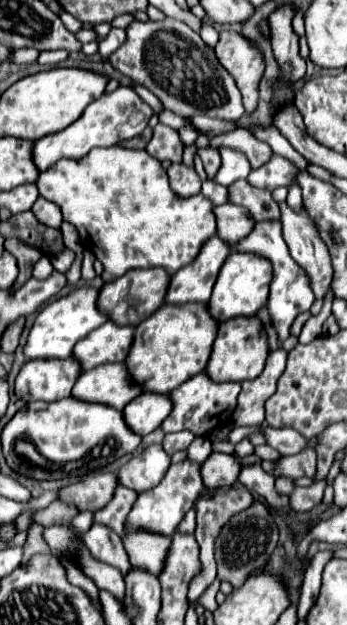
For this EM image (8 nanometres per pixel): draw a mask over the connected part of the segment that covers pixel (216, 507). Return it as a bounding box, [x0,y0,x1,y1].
[188,487,254,601]

